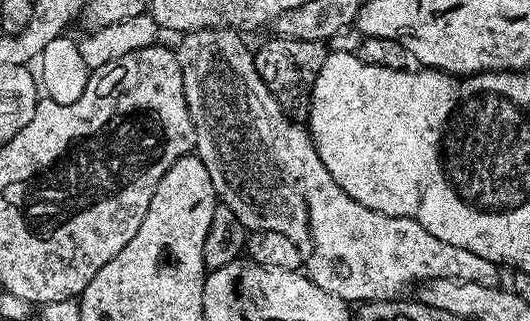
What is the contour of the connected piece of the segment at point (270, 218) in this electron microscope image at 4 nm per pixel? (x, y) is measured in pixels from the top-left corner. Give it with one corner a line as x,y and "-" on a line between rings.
198,29
194,33
187,33
181,38
182,41
176,45
178,62
182,68
182,78
184,79
184,99
188,103
188,111
192,115
192,123
194,124
194,144
196,146
196,155
204,163
204,167
208,167
208,175
212,175
212,187
216,191
219,202
221,204
232,207
232,211
236,215
236,219
240,219
240,223
244,223
244,227
248,231
259,229
260,231
280,231
280,235
288,235
288,239
292,239
294,244
298,246
300,255
304,262
304,272
306,276
316,283
316,287
324,287
324,291
328,291
332,295
336,295
341,301
347,303
361,303
364,301
392,301
395,300
410,284
432,279
456,279
457,281
475,281
481,285
497,286
499,266
493,265
488,259
480,259
480,255
472,255
472,251
464,251
464,247
452,247
452,243
444,243
444,239
436,239
436,235
432,235
432,231
424,231
424,227
420,227
418,221
413,221
407,217
393,217
392,215
384,215
380,211
372,211
368,207
364,207
360,203
356,203
356,199
352,199
352,195
348,195
340,187
340,183
336,183
336,179
332,179
332,175
328,175
328,167
324,167
324,163
320,163
320,155
314,146
314,140
310,137
310,130
305,124
297,121
291,121
289,115
280,107
280,103
272,95
272,91
268,91
268,87
260,79
260,75
254,66
254,55
251,46
246,46
242,42
243,34
237,29

